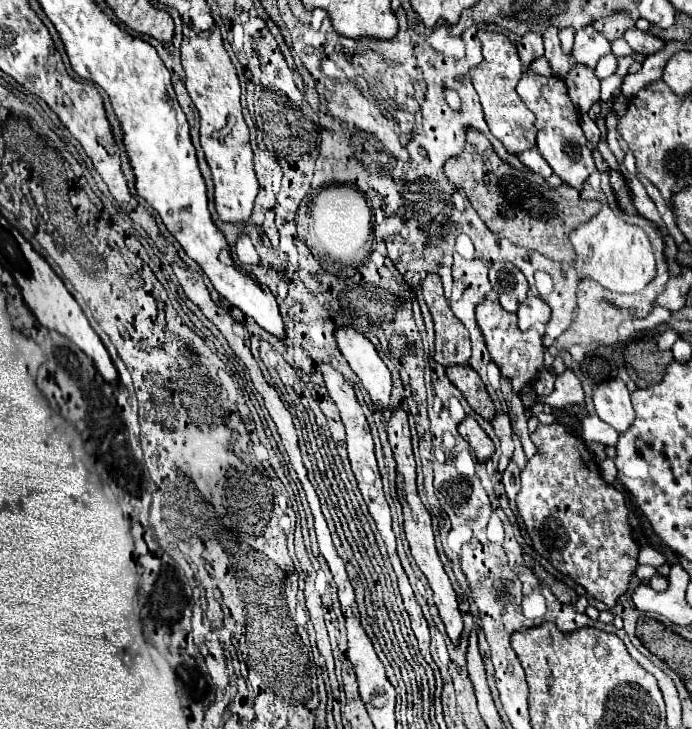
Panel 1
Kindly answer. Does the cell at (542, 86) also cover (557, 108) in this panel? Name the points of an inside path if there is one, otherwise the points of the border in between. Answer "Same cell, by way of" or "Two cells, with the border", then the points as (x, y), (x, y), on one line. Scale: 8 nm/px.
Same cell, by way of (550, 97)

